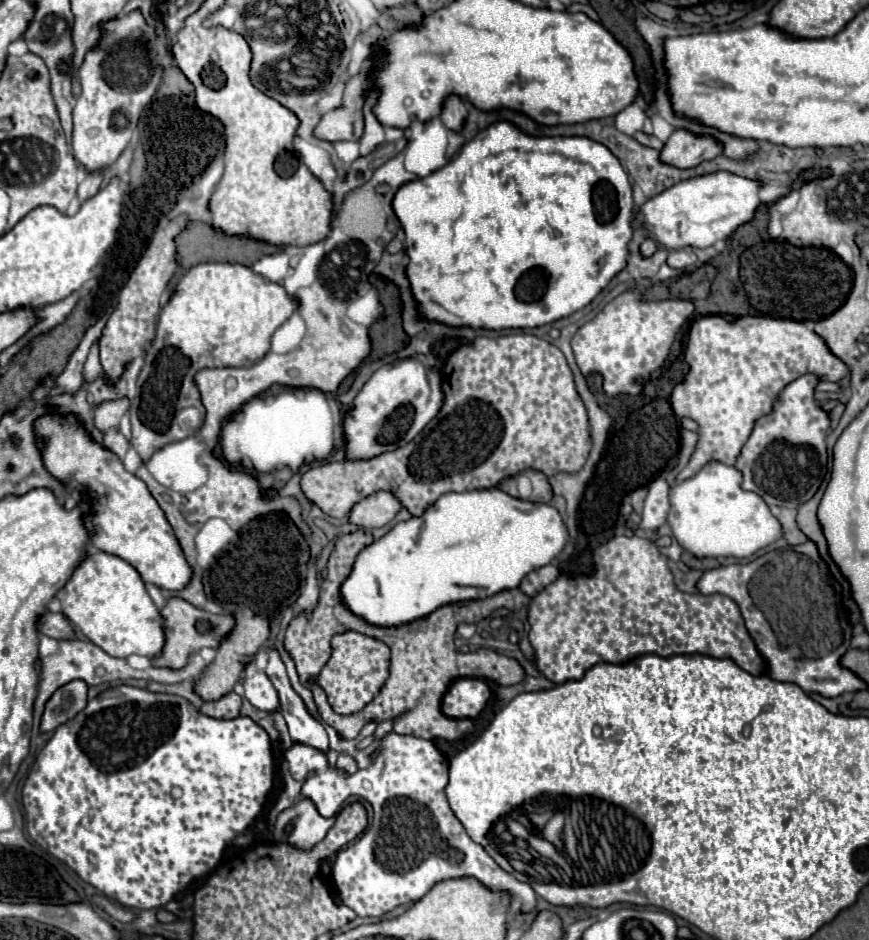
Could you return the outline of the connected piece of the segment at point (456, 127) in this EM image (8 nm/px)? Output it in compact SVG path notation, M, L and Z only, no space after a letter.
M448 97L446 105L444 105L444 111L442 111L442 115L440 115L444 127L448 127L450 131L460 133L466 117L468 117L466 103L464 103L460 97Z

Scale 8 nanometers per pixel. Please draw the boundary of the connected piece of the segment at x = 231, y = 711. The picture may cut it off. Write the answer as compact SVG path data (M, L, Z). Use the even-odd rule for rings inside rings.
M230 691L230 693L226 693L224 697L220 697L216 701L206 701L200 707L200 711L204 715L216 717L216 719L234 719L234 717L240 715L240 703L242 703L240 695Z

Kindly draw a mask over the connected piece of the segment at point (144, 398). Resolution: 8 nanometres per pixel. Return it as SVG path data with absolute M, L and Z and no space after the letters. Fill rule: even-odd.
M200 263L192 267L160 313L156 337L146 351L144 367L136 381L138 407L130 405L130 443L142 461L148 461L162 445L188 437L172 415L186 407L196 407L204 413L194 375L206 367L250 367L260 361L270 351L272 333L296 307L298 303L286 295L284 287L264 283L260 275L244 265Z

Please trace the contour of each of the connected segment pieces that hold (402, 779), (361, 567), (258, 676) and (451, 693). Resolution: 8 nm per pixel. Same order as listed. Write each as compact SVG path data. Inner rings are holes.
M390 731L380 741L378 761L374 761L372 767L362 769L350 777L346 777L338 769L328 767L326 755L312 747L292 745L292 749L286 751L286 759L294 779L306 779L302 795L314 801L314 805L323 817L331 818L337 814L343 802L352 795L372 803L373 823L356 842L350 843L347 848L340 849L336 853L336 861L332 865L332 879L337 894L340 895L340 901L348 905L358 917L382 917L402 903L414 903L416 899L424 897L438 881L462 879L466 875L478 879L490 891L508 893L510 899L518 903L522 913L534 911L536 893L532 891L532 887L528 883L516 881L512 875L502 871L492 861L492 857L468 837L462 823L452 813L444 791L448 785L448 759L436 749L436 745L432 745L432 741L418 739L414 735L398 735Z
M496 487L444 493L420 517L394 525L384 537L358 553L350 575L340 585L342 605L370 625L400 627L448 603L484 599L506 589L516 589L524 575L548 565L564 549L566 539L568 531L562 517L548 503L522 501Z
M250 661L246 663L244 667L244 679L242 679L242 685L244 685L244 695L246 699L262 709L262 711L276 711L278 709L278 695L276 695L276 689L272 687L272 681L260 673L256 669L256 661Z
M458 679L444 697L454 697L454 703L474 703L474 711L482 711L492 697L492 689L482 679Z

